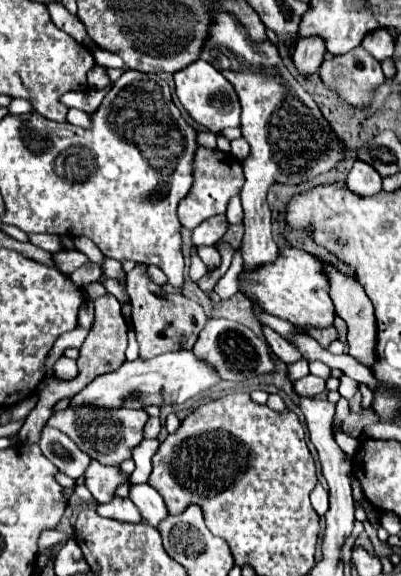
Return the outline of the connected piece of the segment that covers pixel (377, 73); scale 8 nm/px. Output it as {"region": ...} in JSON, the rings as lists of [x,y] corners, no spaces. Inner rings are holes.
{"region":[[[354,48],[344,56],[334,56],[332,62],[324,60],[318,74],[328,80],[338,80],[324,84],[336,88],[340,96],[356,108],[364,108],[370,102],[368,92],[384,82],[378,60],[374,60],[374,56],[364,48]]]}

